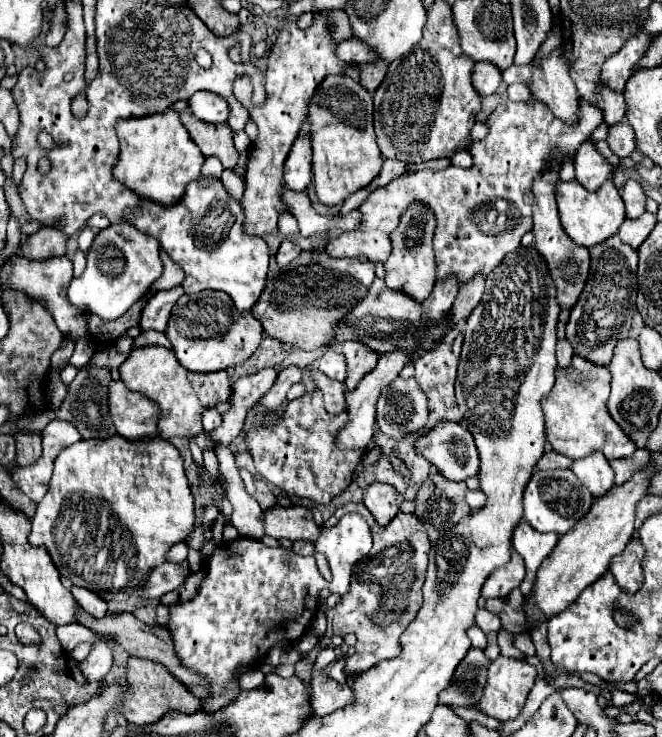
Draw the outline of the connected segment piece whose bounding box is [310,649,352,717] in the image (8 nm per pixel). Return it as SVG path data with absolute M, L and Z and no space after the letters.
M322 649L312 667L310 679L310 707L318 717L330 715L332 711L348 705L352 701L352 689L348 685L340 685L334 679L326 677L324 669L330 665L332 649Z

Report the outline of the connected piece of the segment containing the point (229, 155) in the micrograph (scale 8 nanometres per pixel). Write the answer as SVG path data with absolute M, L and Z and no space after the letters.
M182 111L180 117L182 117L182 123L188 129L192 141L200 147L204 157L216 155L226 169L232 169L236 165L238 151L234 149L234 143L232 143L234 133L232 133L230 125L226 125L226 123L212 125L212 123L200 121L200 119L192 117L190 111Z

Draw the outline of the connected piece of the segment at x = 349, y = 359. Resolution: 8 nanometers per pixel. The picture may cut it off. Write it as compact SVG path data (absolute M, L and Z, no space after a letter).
M346 341L342 345L342 355L346 357L346 379L344 385L348 391L352 391L358 381L368 373L368 369L374 369L374 361L378 359L376 353L370 353L366 345L358 345L358 341Z

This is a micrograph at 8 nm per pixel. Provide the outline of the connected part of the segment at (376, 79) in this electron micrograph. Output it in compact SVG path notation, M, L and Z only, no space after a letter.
M362 63L362 65L358 65L360 83L362 83L370 93L374 93L376 87L380 85L380 81L382 81L384 75L386 75L386 69L388 69L388 65L382 65L382 63Z

